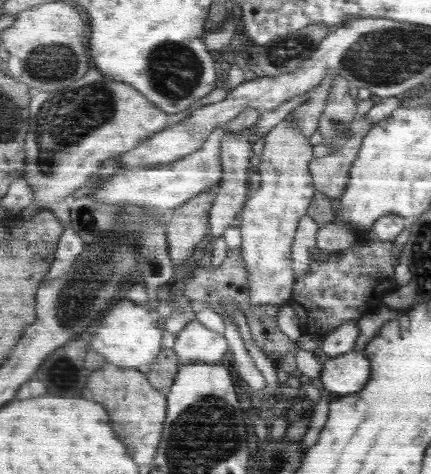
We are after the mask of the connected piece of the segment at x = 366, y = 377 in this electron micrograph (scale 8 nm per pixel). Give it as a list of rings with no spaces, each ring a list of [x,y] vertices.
[[[348,351],[324,362],[320,374],[324,389],[344,398],[363,391],[371,380],[371,359],[360,351]]]

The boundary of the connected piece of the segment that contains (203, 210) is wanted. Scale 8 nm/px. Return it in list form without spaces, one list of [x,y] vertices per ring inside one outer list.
[[[220,187],[208,190],[175,209],[173,219],[168,222],[170,257],[175,266],[186,264],[188,258],[196,255],[200,242],[211,238],[211,212],[219,192]]]

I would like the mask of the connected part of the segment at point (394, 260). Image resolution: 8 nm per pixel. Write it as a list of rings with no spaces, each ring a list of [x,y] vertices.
[[[360,235],[353,248],[313,257],[307,272],[295,278],[294,290],[286,303],[297,315],[302,334],[321,340],[335,328],[356,323],[369,311],[380,307],[382,298],[399,287],[395,267],[403,258],[402,253],[396,254],[393,248],[393,240],[380,240],[376,236],[365,240]]]

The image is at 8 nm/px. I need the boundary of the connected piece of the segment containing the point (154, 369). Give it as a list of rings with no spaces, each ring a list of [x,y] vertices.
[[[164,349],[154,364],[151,364],[151,371],[148,379],[151,384],[162,393],[170,394],[176,383],[181,369],[180,357],[176,349]]]

